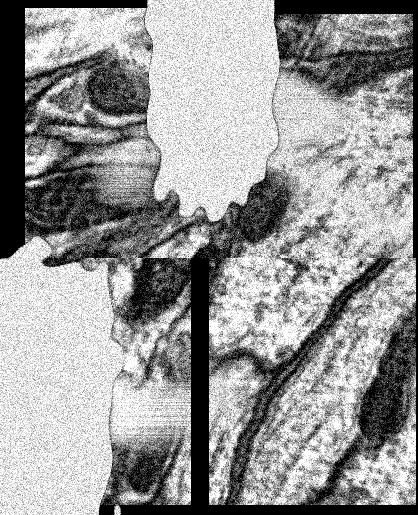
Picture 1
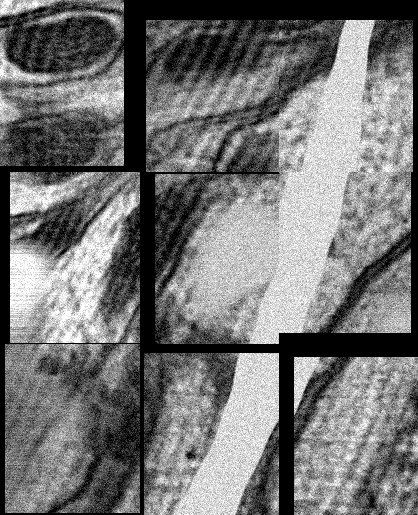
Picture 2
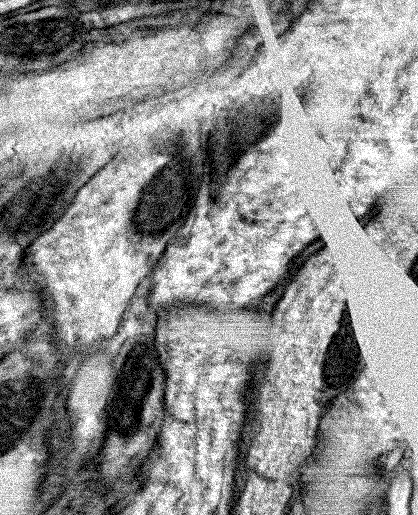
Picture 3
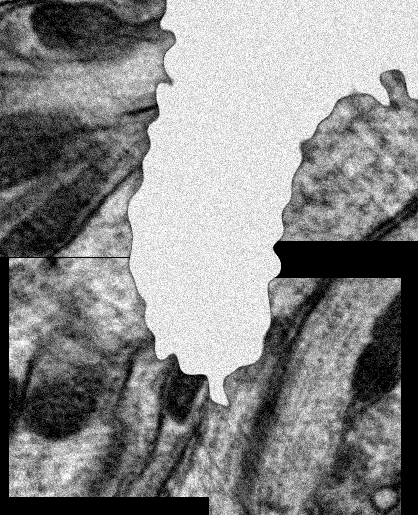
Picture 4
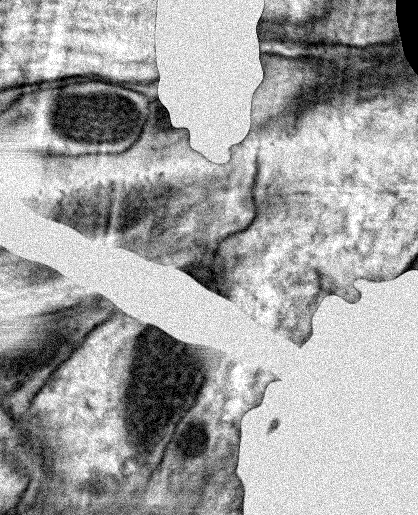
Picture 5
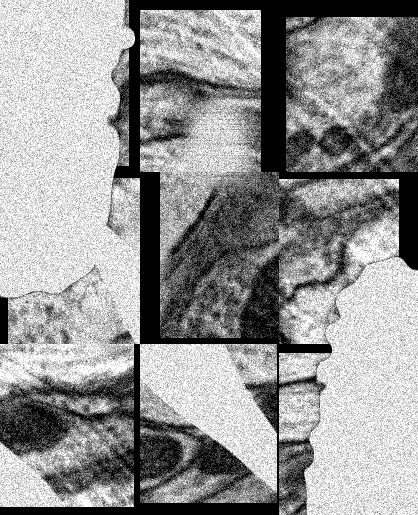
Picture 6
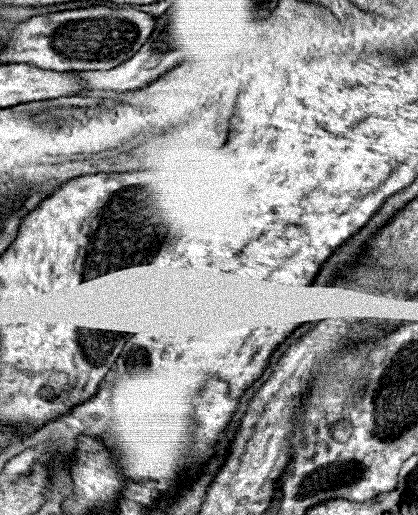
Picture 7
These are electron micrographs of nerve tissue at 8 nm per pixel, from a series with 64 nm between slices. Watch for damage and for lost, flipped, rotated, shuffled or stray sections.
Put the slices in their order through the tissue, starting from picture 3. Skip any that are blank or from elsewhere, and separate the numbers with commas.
3, 4, 1, 2, 5, 7, 6

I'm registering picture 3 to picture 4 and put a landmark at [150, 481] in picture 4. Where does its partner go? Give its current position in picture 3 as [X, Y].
[81, 511]

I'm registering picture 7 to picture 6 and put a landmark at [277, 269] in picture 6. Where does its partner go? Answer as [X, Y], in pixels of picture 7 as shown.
[411, 349]

